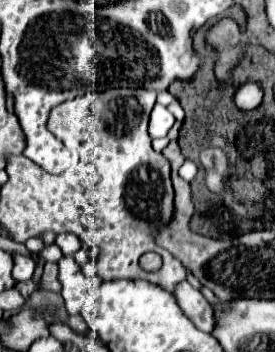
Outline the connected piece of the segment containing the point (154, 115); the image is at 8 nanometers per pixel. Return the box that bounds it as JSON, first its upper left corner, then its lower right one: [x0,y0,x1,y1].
[149,104,175,138]

